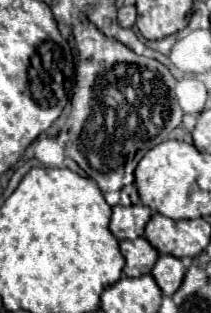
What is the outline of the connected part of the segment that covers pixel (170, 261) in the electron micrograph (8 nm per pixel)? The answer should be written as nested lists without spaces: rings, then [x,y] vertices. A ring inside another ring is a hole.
[[[160,255],[152,269],[152,277],[156,279],[158,287],[162,289],[164,295],[170,295],[170,297],[182,285],[184,275],[186,275],[186,267],[178,257],[172,257],[172,255]]]

